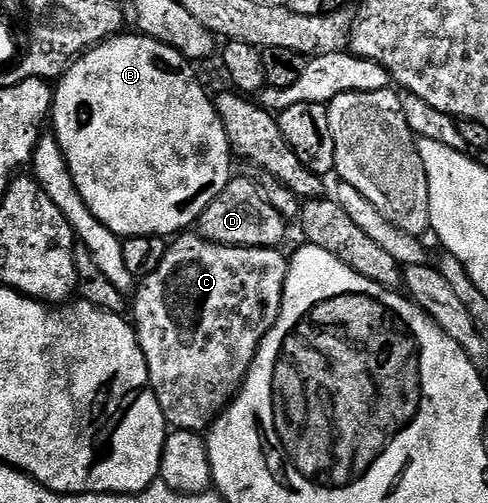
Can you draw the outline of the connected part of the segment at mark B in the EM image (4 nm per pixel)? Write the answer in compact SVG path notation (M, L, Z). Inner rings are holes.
M138 32L120 33L118 36L108 38L97 46L92 46L86 54L75 59L71 63L70 70L58 79L53 90L53 105L49 115L53 135L58 139L60 148L64 152L64 158L68 162L69 172L72 173L73 183L81 194L81 199L92 210L93 216L97 218L119 238L132 238L133 236L161 236L170 239L184 232L190 231L198 223L199 218L221 196L223 189L231 183L233 171L233 151L229 140L225 136L225 128L215 111L215 103L212 95L207 95L205 87L199 83L195 75L196 67L188 62L183 55L177 53L173 48L161 44L156 38L145 38Z

